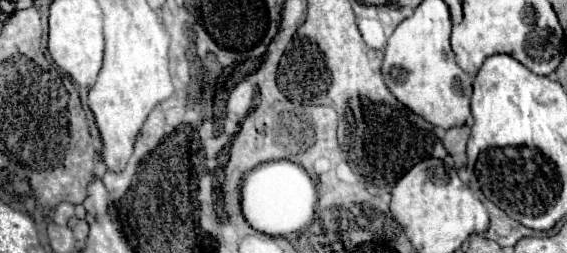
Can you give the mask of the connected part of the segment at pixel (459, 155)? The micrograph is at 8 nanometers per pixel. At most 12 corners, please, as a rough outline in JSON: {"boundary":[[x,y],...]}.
{"boundary":[[469,127],[447,129],[443,145],[457,167],[467,163],[465,157]]}

